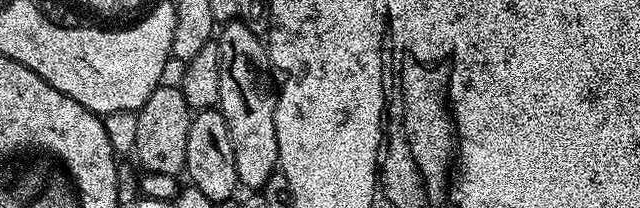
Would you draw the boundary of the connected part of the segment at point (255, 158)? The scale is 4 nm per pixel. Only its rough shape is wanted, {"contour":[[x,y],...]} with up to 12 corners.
{"contour":[[219,30],[220,104],[248,191],[280,164],[278,85],[262,38]]}

